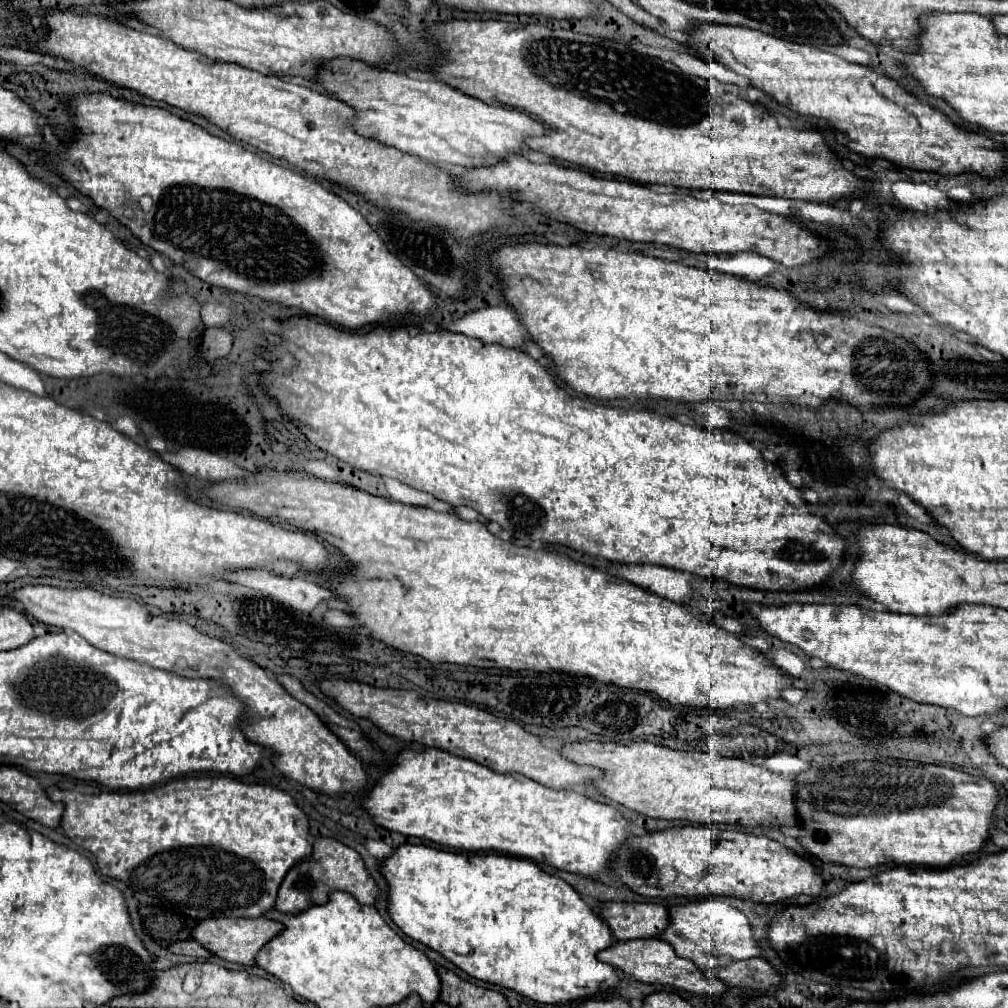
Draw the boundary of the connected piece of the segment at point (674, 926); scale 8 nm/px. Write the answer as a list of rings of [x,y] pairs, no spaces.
[[[691,900],[687,904],[673,904],[667,910],[669,924],[659,938],[669,942],[681,958],[691,960],[697,968],[705,970],[705,966],[719,966],[721,956],[729,956],[733,960],[759,956],[759,944],[751,934],[747,918],[735,910],[727,910],[723,900]]]

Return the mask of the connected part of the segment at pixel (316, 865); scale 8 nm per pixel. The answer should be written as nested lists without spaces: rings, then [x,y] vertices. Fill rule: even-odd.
[[[317,838],[313,842],[313,854],[303,858],[301,862],[297,862],[283,878],[275,908],[285,914],[299,914],[313,904],[327,902],[327,896],[331,890],[349,892],[355,900],[369,904],[369,906],[375,904],[375,900],[379,896],[377,884],[367,874],[361,856],[353,848],[341,844],[339,840],[333,840],[333,838]]]

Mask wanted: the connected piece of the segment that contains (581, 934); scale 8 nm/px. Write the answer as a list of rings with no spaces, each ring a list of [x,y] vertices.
[[[401,844],[393,850],[391,856],[387,856],[385,860],[381,860],[379,864],[379,872],[385,876],[387,886],[389,886],[389,896],[387,896],[387,912],[391,916],[391,920],[415,942],[421,942],[429,948],[433,948],[435,952],[443,954],[449,962],[453,962],[457,968],[461,968],[463,972],[467,972],[469,976],[489,982],[489,984],[497,984],[509,990],[515,990],[539,1004],[559,1004],[559,1002],[569,1002],[581,996],[589,996],[595,994],[597,990],[607,990],[617,986],[619,978],[615,974],[615,970],[609,964],[603,964],[595,958],[595,954],[599,950],[605,950],[607,946],[613,944],[613,936],[609,926],[605,926],[603,920],[599,920],[599,916],[579,898],[579,894],[561,878],[551,876],[547,872],[543,872],[537,864],[525,860],[525,858],[513,858],[513,856],[503,856],[503,854],[461,854],[461,852],[447,852],[447,850],[437,850],[437,848],[429,848],[429,846],[413,846],[413,844]]]

